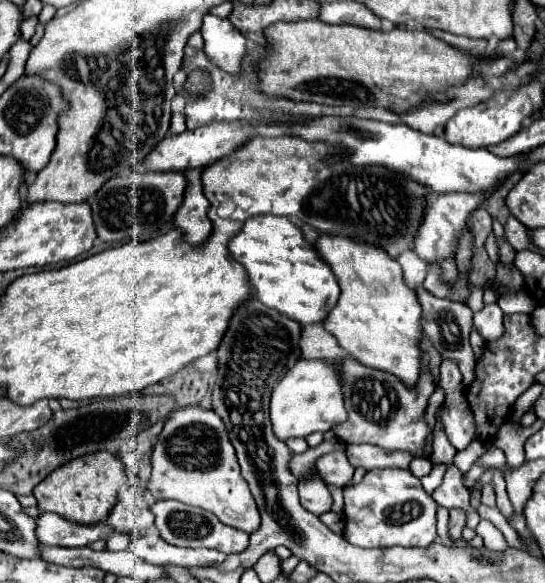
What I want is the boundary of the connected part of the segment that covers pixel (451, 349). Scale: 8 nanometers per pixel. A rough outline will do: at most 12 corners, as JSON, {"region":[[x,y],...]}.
{"region":[[417,293],[423,333],[457,359],[467,389],[475,379],[471,309]]}

